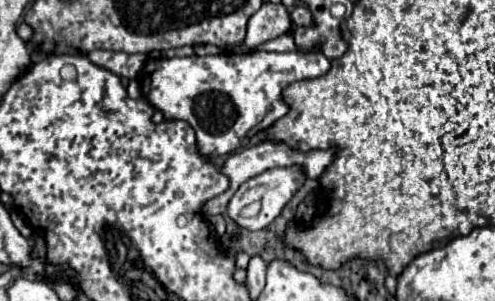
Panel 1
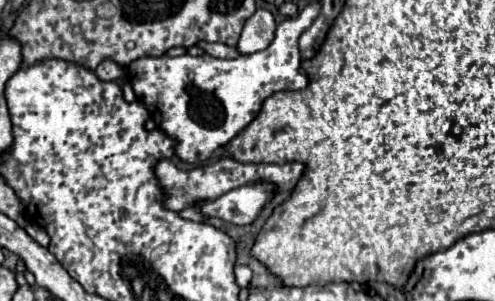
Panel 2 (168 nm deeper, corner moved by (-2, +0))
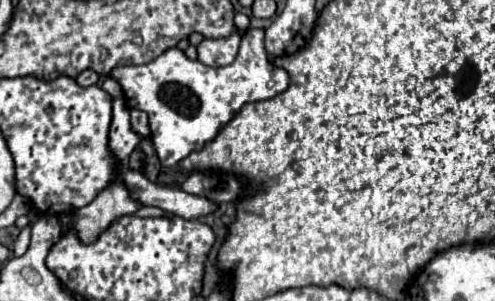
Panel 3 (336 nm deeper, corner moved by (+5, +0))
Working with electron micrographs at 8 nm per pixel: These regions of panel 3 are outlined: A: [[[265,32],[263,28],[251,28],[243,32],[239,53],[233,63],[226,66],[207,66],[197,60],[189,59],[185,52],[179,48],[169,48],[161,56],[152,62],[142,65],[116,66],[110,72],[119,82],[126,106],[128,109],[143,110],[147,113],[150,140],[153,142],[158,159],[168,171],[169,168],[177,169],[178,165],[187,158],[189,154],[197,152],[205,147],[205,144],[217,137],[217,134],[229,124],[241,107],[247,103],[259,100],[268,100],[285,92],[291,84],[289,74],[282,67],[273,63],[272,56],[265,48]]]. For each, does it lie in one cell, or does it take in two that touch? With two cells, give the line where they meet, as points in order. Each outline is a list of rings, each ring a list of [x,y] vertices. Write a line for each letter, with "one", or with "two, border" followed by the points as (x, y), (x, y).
A: one

